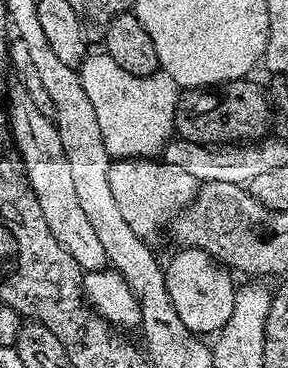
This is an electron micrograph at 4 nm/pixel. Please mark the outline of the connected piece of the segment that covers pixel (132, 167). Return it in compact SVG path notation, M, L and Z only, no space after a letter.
M120 158L109 167L108 174L118 211L122 218L126 218L130 230L142 238L149 238L164 223L167 225L177 212L187 208L196 199L196 193L202 187L194 174L186 174L186 170L156 158Z

